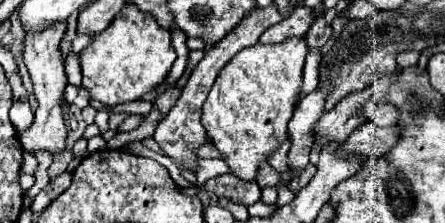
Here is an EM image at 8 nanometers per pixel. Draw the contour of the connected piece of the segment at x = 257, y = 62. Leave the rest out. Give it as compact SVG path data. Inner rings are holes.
M288 38L280 44L254 44L240 50L220 70L202 106L202 126L234 176L246 182L256 180L260 164L270 160L288 140L288 122L302 92L306 52L304 38Z

